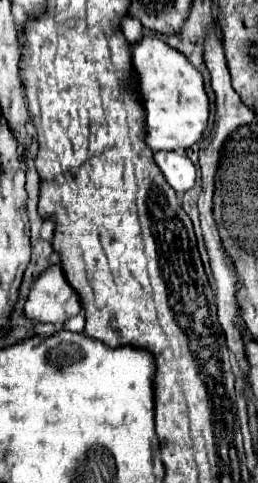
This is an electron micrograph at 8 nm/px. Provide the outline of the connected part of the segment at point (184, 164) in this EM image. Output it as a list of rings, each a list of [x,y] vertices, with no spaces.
[[[155,152],[155,162],[165,174],[171,188],[177,192],[187,192],[195,186],[197,170],[187,154],[179,152]]]

